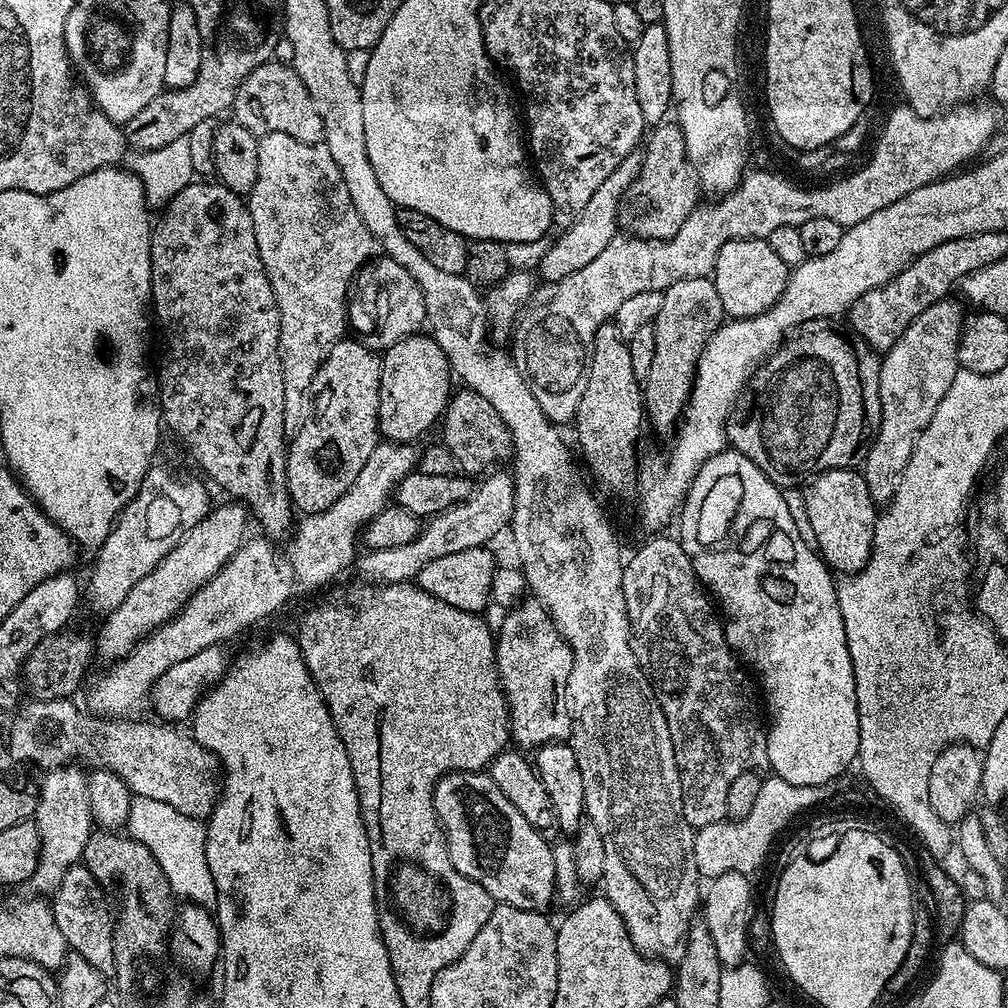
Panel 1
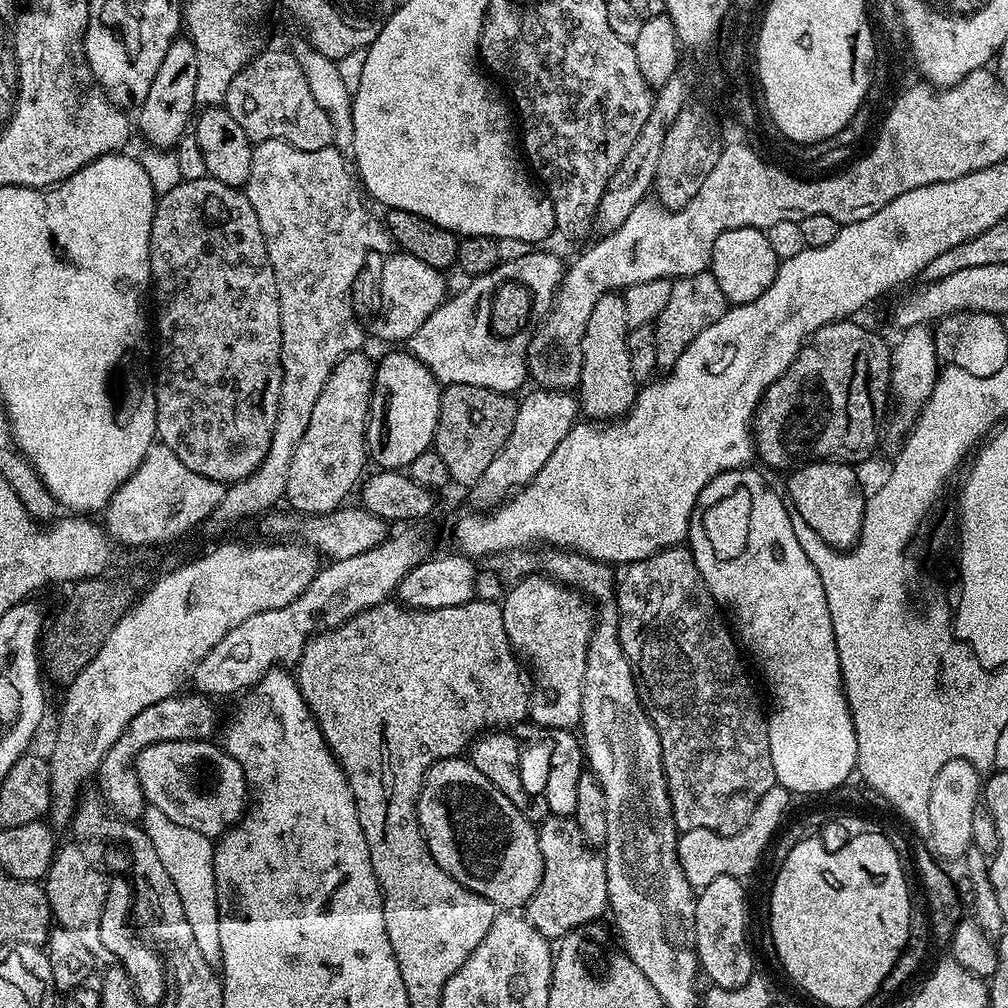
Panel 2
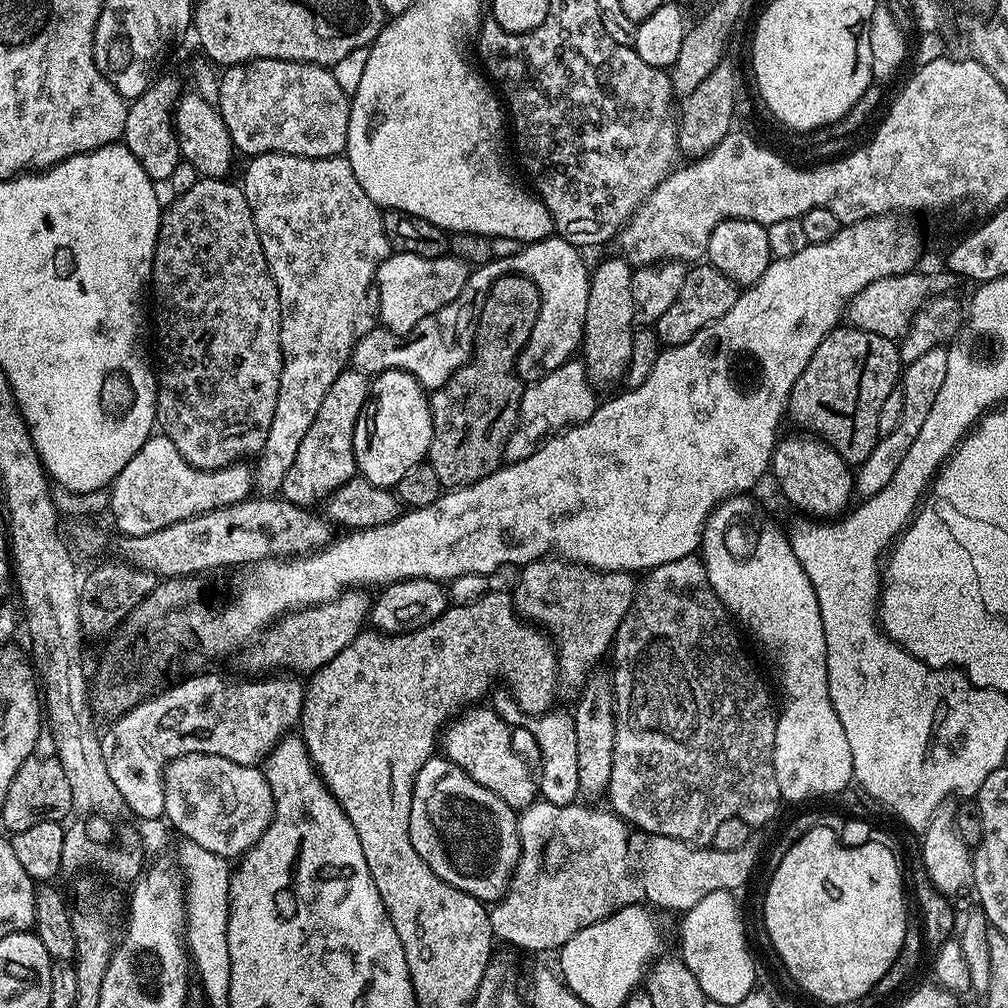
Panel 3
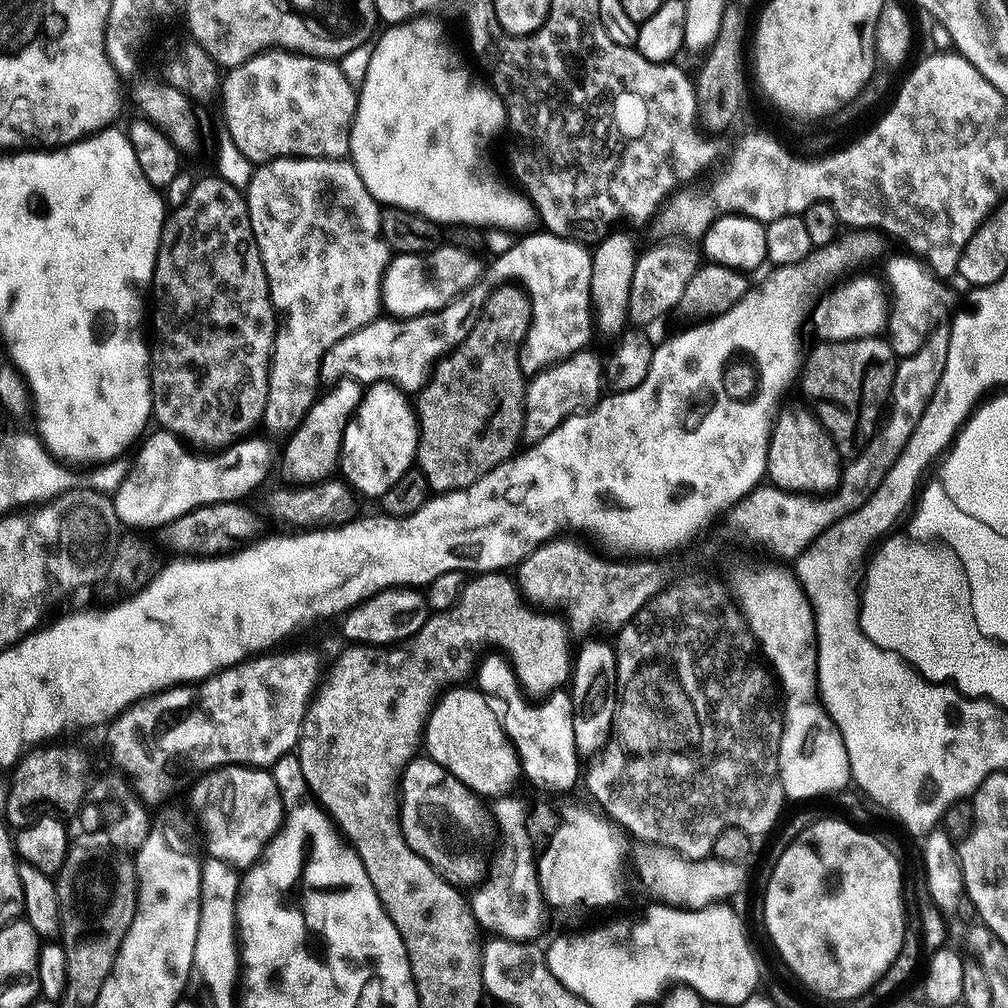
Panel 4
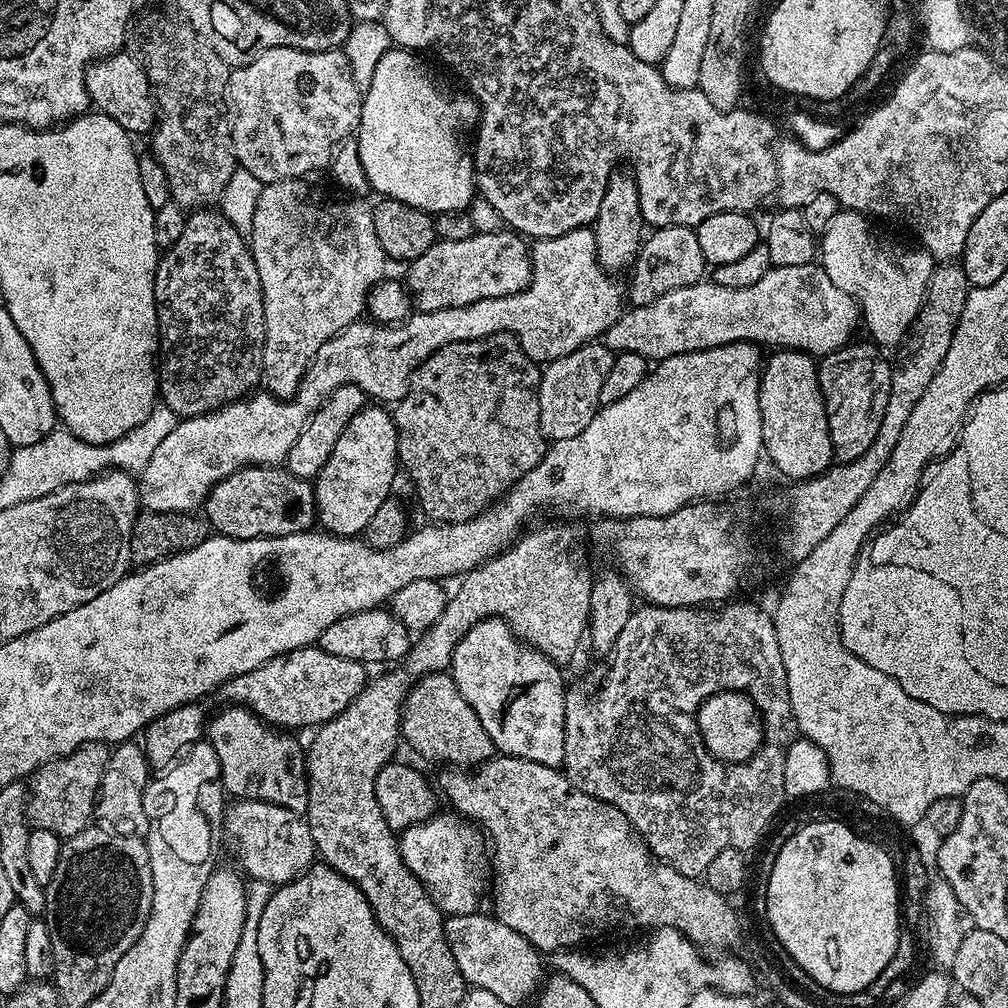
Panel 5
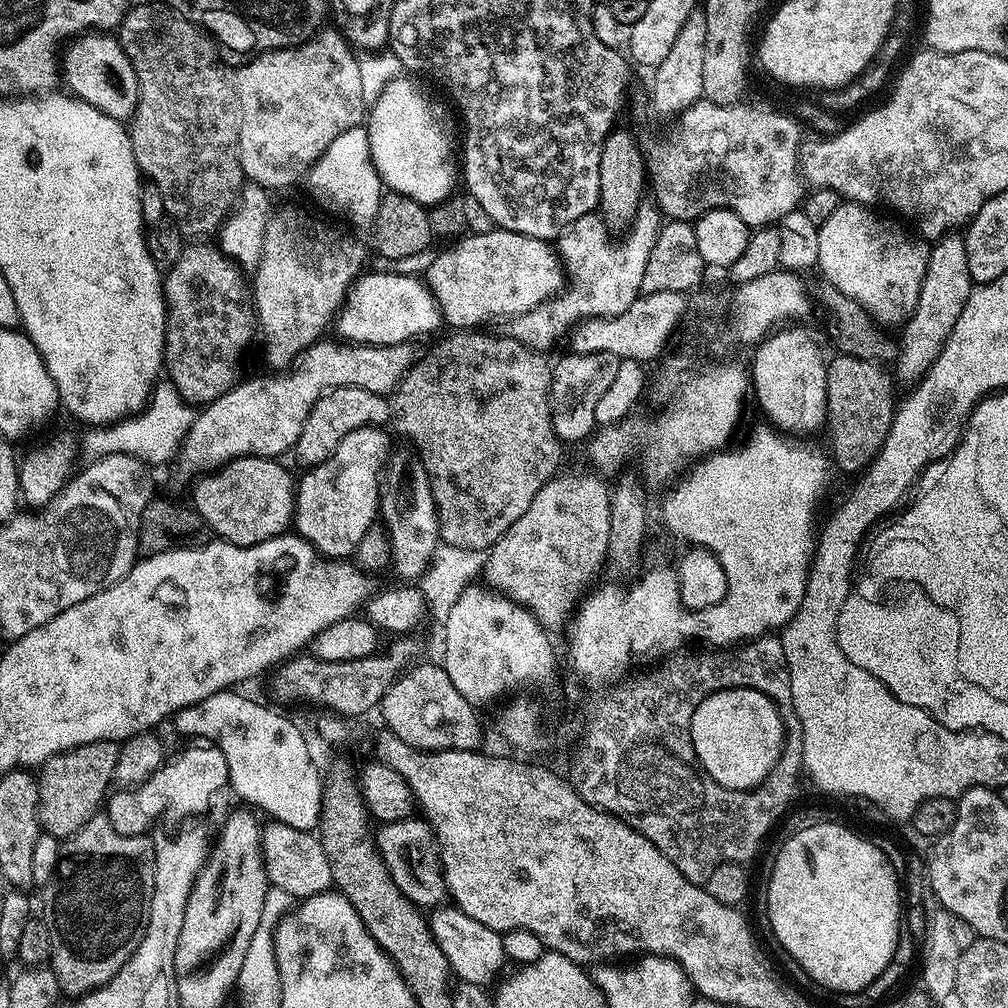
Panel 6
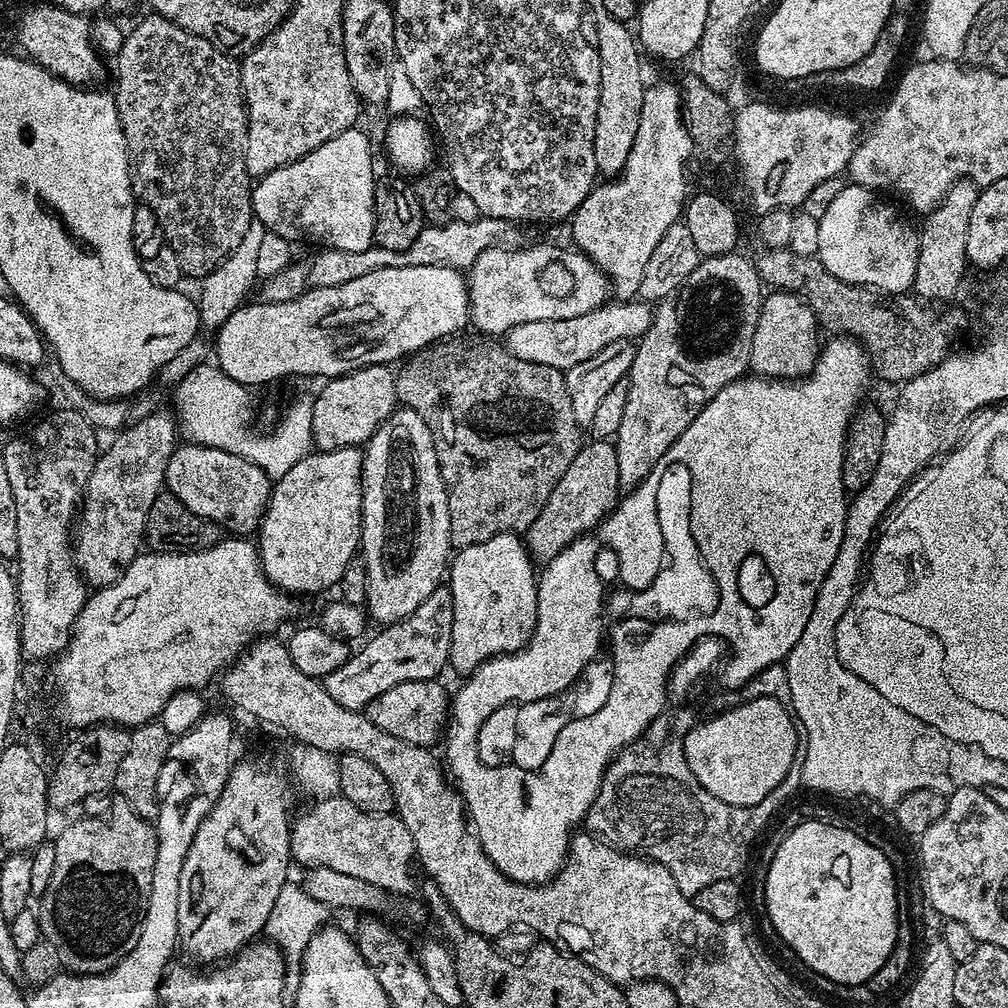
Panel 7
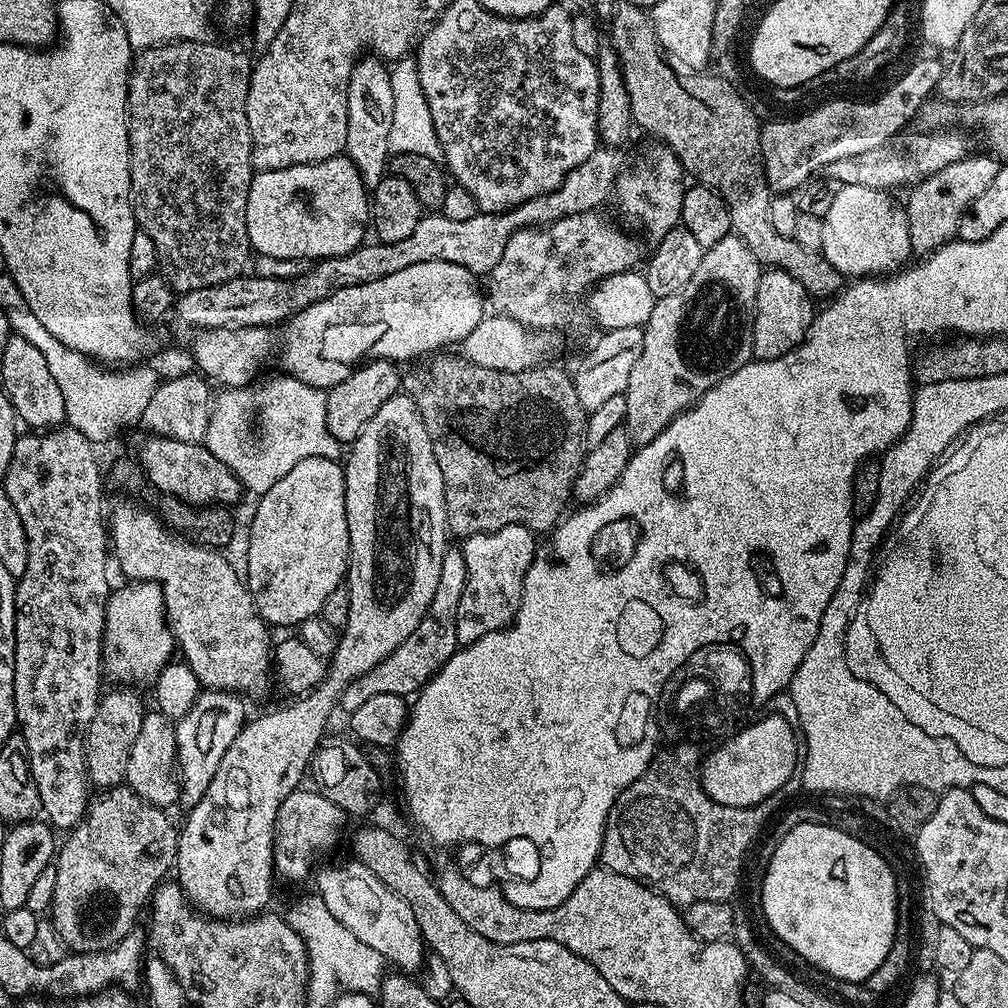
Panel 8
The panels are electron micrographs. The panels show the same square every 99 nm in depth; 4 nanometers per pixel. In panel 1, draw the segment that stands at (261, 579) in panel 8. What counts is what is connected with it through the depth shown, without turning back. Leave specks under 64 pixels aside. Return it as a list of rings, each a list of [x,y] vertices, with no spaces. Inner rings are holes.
[[[417,334],[414,336],[405,336],[394,346],[390,346],[384,353],[380,362],[380,401],[378,402],[378,414],[380,415],[380,435],[385,441],[395,442],[397,444],[407,444],[409,442],[419,441],[419,436],[423,432],[428,432],[432,427],[437,427],[438,421],[444,415],[444,409],[448,407],[450,391],[448,392],[448,376],[450,380],[450,369],[448,359],[443,350],[438,346],[438,342],[432,339],[428,334]]]

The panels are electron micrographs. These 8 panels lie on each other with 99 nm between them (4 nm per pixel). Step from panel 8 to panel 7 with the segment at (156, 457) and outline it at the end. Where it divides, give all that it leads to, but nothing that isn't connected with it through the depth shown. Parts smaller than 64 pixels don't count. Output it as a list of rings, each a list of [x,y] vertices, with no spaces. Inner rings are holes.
[[[191,442],[181,443],[170,454],[164,482],[167,491],[174,493],[194,514],[240,538],[251,537],[259,529],[273,486],[270,477],[254,462],[233,452]]]

